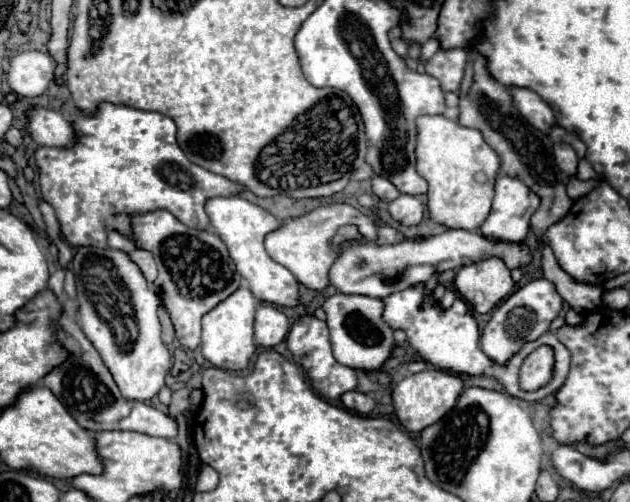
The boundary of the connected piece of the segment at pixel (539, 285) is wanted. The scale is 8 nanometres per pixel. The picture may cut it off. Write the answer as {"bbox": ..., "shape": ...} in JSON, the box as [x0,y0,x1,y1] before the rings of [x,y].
{"bbox":[481,280,563,366],"shape":[[[533,280],[521,286],[513,296],[509,296],[491,316],[483,334],[481,334],[481,350],[499,366],[505,366],[521,348],[523,344],[537,340],[541,334],[549,330],[553,318],[559,316],[563,306],[561,296],[555,292],[555,286],[549,280]]]}

